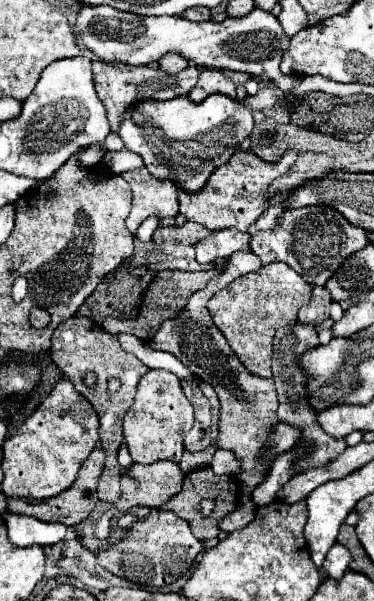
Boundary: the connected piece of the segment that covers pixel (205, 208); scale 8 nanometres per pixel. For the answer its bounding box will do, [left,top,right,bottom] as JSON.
[178,149,298,231]

